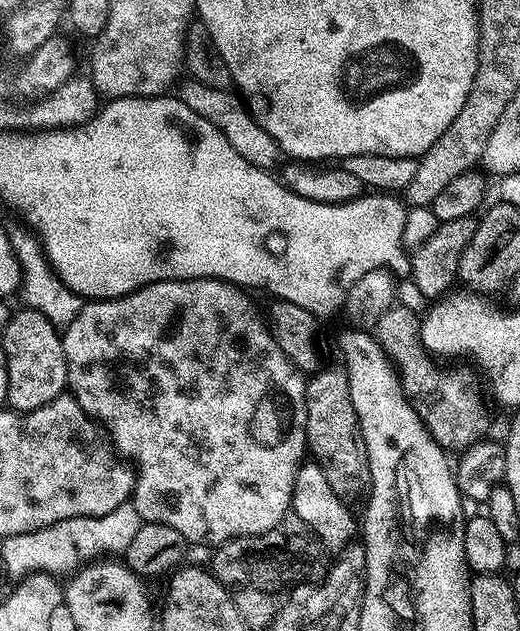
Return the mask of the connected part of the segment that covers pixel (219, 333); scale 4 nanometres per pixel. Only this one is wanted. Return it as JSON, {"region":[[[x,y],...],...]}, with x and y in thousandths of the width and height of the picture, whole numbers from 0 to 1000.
{"region":[[[381,439],[369,445],[304,445],[292,452],[271,455],[238,471],[213,471],[208,477],[169,475],[154,496],[146,499],[146,504],[129,513],[117,528],[121,555],[125,556],[125,575],[129,577],[129,616],[133,618],[135,628],[144,629],[152,643],[206,681],[213,699],[219,700],[221,710],[229,713],[231,719],[237,719],[242,726],[254,727],[252,724],[256,724],[260,727],[256,734],[263,742],[263,754],[260,759],[256,799],[263,803],[263,816],[271,816],[277,829],[310,829],[317,835],[333,835],[333,842],[348,842],[352,853],[369,865],[406,864],[404,867],[419,867],[437,857],[448,856],[452,851],[502,848],[510,842],[533,835],[533,829],[540,829],[540,823],[554,818],[567,754],[577,737],[587,729],[587,719],[592,716],[590,659],[587,658],[587,620],[590,618],[590,607],[585,593],[567,583],[563,574],[548,563],[548,556],[540,556],[540,550],[533,550],[533,544],[525,537],[512,507],[500,499],[500,494],[496,499],[469,469],[473,466],[462,453],[442,452],[438,445],[415,445],[412,439]]]}

